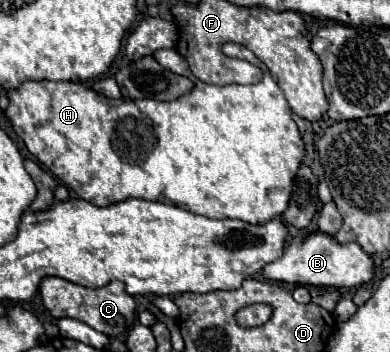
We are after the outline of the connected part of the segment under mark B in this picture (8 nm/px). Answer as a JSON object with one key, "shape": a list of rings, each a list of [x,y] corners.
{"shape":[[[310,233],[302,243],[298,243],[298,237],[292,237],[284,245],[284,253],[274,263],[268,263],[262,269],[264,279],[270,281],[282,281],[292,285],[314,285],[314,287],[360,287],[362,283],[368,283],[372,279],[374,263],[370,255],[366,255],[360,245],[356,243],[338,243],[328,233]]]}

